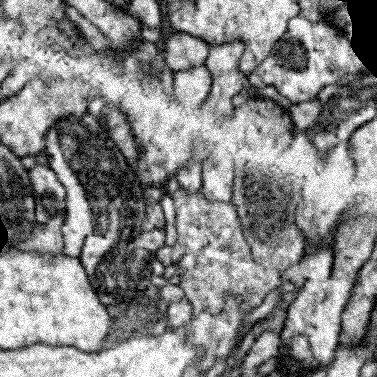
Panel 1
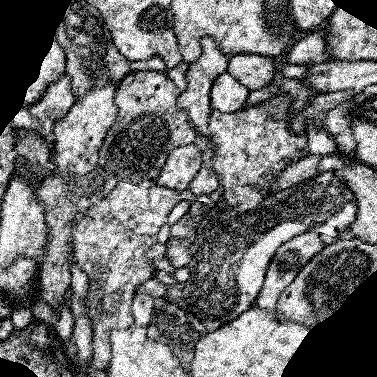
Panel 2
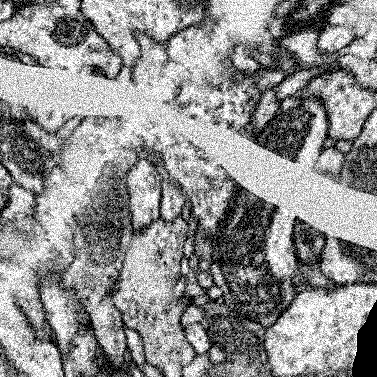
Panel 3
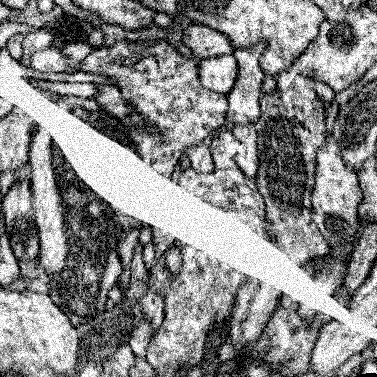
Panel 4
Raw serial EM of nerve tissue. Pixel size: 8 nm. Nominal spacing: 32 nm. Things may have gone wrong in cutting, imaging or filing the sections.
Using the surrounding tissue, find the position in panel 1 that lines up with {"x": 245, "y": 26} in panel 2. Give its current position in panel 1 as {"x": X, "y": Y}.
{"x": 211, "y": 16}

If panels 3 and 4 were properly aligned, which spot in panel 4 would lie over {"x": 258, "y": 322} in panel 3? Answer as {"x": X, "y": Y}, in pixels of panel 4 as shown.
{"x": 79, "y": 324}

